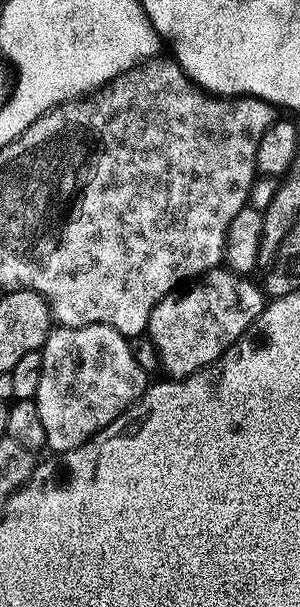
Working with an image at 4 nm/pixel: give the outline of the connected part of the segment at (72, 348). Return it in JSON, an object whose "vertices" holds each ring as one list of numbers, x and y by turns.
{"vertices":[[106,324,54,327,40,353,43,375,35,399,50,453,69,452,87,442,145,393,147,372,135,360,130,341]]}

